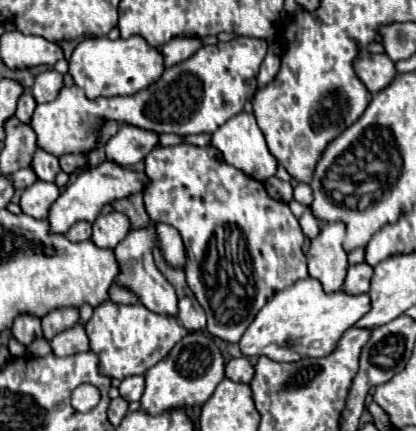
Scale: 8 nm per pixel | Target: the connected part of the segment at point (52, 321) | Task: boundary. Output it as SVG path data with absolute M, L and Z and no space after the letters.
M63 307L63 309L57 309L57 311L51 311L49 315L45 315L41 319L41 325L43 325L43 335L45 339L51 339L55 337L57 333L73 327L79 323L79 311L77 307Z

